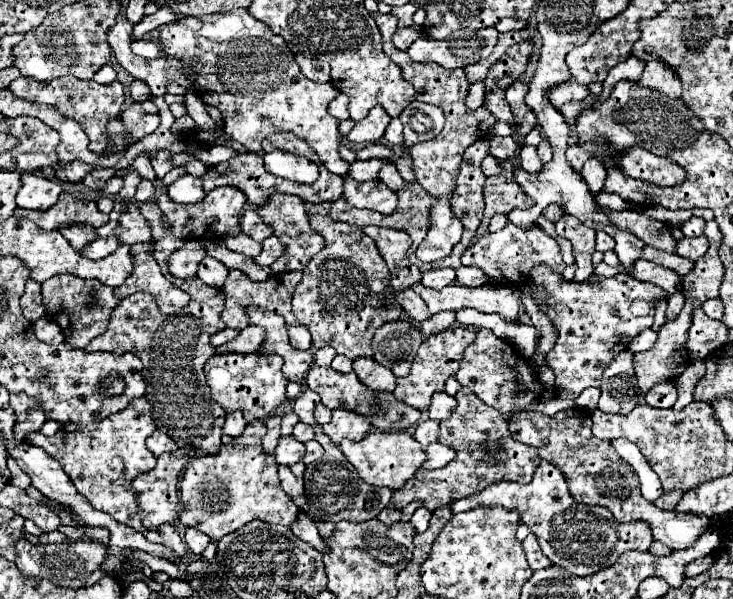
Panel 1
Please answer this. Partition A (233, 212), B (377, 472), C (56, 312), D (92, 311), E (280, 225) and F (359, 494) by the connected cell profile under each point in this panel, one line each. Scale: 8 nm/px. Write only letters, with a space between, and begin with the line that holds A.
A
B
C D
E
F

